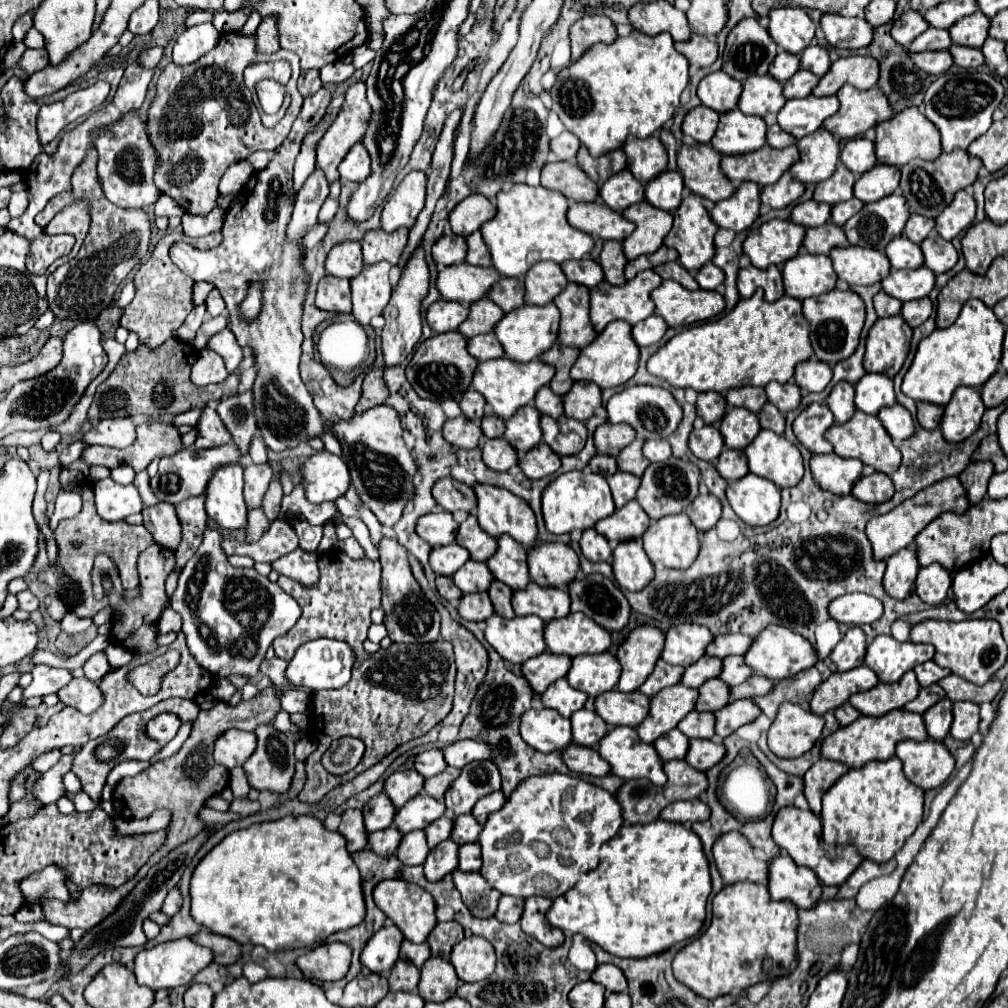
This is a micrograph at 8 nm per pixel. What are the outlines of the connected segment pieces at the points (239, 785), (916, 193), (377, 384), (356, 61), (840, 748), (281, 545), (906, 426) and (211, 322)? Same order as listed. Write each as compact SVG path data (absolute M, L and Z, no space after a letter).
M242 768L230 770L230 790L232 790L234 798L246 798L248 796L250 786L248 786L248 780L246 780Z
M954 150L950 154L942 154L934 162L910 160L902 168L900 190L906 196L906 200L910 204L910 210L914 214L920 214L920 216L926 216L926 218L936 218L954 200L954 194L958 190L964 190L966 186L974 184L980 168L982 168L982 160L968 156L968 152L964 152L964 150Z
M370 370L364 378L364 386L362 386L362 398L356 406L356 414L366 412L368 408L380 406L384 404L384 400L390 396L388 386L384 382L384 372L382 370Z
M363 44L353 49L352 55L353 66L356 66L356 68L362 68L362 66L366 66L368 62L372 62L372 60L374 60L375 51L370 49L366 44Z
M892 710L880 718L860 716L850 726L838 728L834 734L824 738L822 756L842 762L848 768L860 768L872 760L888 760L894 756L894 748L900 740L926 740L928 732L924 726L924 718L920 714L912 714L908 710Z
M284 518L274 520L270 530L252 544L240 544L236 540L222 540L222 550L226 556L230 554L244 554L252 556L254 562L274 562L298 548L298 536L292 528L292 524Z
M894 404L894 406L882 408L880 414L878 414L878 418L882 420L884 428L888 430L888 434L892 436L892 440L896 444L914 436L914 422L912 422L910 412L904 406Z
M222 312L222 314L216 316L216 318L206 318L206 322L200 326L200 330L198 330L198 334L196 334L192 346L198 348L198 350L202 350L204 344L208 342L208 338L214 336L216 332L224 330L226 326L228 326L228 314L226 314L226 312Z

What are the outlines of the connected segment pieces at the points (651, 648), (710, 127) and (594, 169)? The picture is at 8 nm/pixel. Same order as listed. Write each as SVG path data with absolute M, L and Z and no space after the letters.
M638 626L630 632L626 642L618 648L618 662L622 666L622 676L618 682L620 692L634 692L650 676L660 652L664 650L664 634L656 626Z
M698 106L686 114L684 124L682 124L682 132L696 142L710 144L714 132L716 132L718 120L720 120L718 112L706 108L706 106Z
M582 146L578 150L578 160L576 162L598 186L604 184L604 180L608 180L616 172L626 168L626 156L624 156L622 150L614 150L614 152L608 152L604 156L600 156L600 158L592 158L588 148Z

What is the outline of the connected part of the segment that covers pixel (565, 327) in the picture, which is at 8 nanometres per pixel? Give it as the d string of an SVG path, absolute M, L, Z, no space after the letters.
M568 284L566 290L556 296L554 304L558 306L560 318L560 332L558 342L562 346L588 346L598 332L592 328L590 322L590 290L580 284Z

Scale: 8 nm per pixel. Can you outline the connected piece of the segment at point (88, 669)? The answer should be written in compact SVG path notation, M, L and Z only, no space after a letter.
M102 652L94 654L86 664L84 664L84 672L86 672L86 678L98 682L106 672L108 672L108 662L106 662L106 656Z

